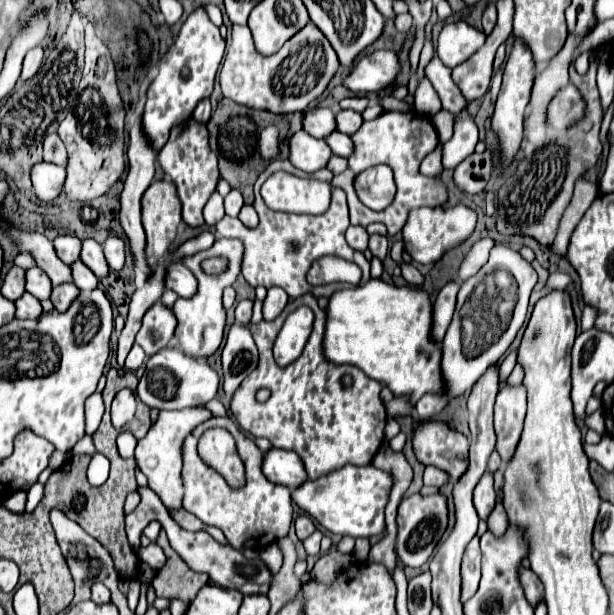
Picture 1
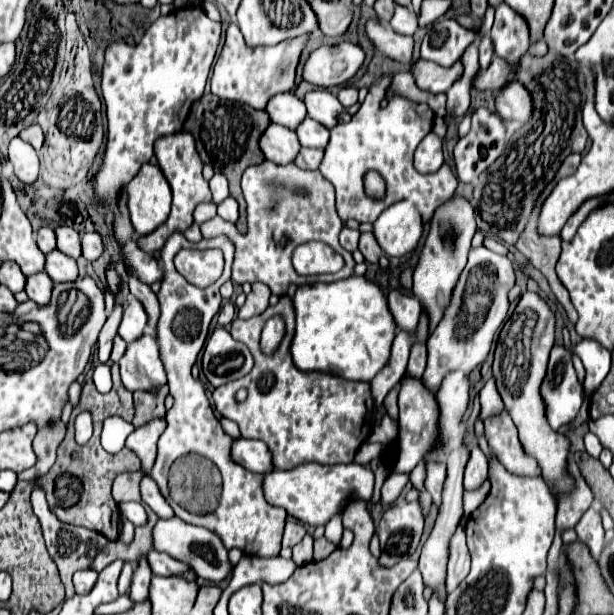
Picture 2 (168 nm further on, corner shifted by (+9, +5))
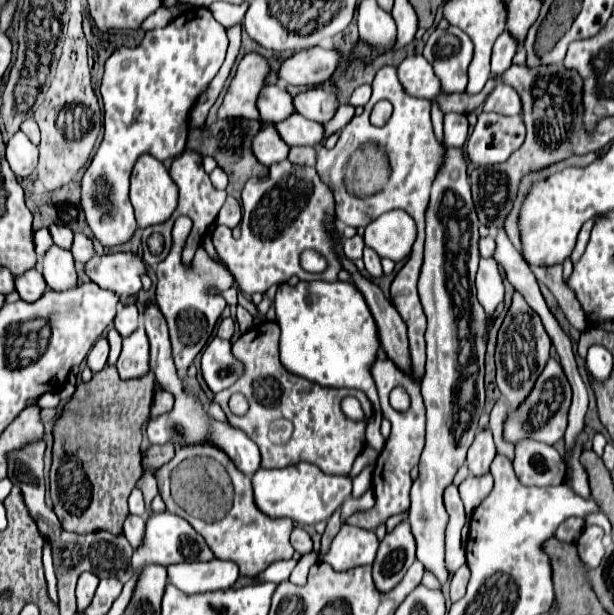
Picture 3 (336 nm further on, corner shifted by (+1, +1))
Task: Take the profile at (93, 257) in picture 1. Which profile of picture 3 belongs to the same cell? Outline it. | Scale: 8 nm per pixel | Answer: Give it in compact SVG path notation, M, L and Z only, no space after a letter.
M55 223L55 225L49 227L49 233L51 233L55 245L59 245L63 249L69 249L71 247L71 243L73 243L73 231L69 227Z

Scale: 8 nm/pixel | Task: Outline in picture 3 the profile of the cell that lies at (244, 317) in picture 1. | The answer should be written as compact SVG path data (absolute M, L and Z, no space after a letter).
M229 317L223 319L223 321L219 323L219 327L217 327L217 337L219 337L219 339L231 339L233 333L235 333L235 321L229 319Z

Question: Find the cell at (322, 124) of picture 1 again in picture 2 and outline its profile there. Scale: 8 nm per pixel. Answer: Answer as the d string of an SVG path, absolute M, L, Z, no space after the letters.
M293 93L275 95L267 105L267 113L273 123L279 123L287 129L299 127L301 121L307 117L305 103L301 99L297 99Z

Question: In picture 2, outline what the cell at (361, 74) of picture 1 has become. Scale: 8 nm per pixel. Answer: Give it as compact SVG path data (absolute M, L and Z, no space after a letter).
M341 41L337 45L323 45L311 53L305 63L303 79L317 87L337 87L349 83L365 61L361 45Z

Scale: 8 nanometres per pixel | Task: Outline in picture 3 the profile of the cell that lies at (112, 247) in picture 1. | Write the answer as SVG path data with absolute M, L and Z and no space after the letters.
M75 233L71 253L73 253L73 259L75 259L75 263L77 263L77 265L79 265L79 263L87 263L87 261L95 255L93 241L91 241L91 239L87 239L83 233Z

